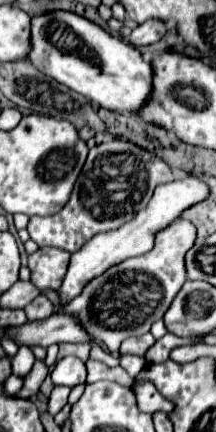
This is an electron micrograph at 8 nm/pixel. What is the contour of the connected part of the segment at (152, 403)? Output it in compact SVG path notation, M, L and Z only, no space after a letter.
M142 379L142 381L134 383L132 391L136 395L140 411L146 411L146 413L166 411L166 413L170 413L174 409L174 404L168 401L168 399L164 399L160 395L160 391L154 387L154 383L148 381L148 379Z

